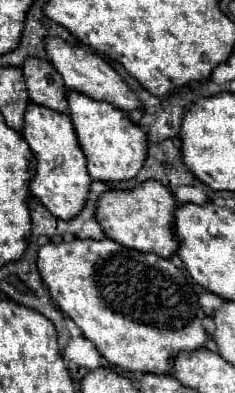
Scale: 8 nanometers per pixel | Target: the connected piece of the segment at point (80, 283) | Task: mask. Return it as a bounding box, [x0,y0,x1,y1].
[38,239,206,373]

